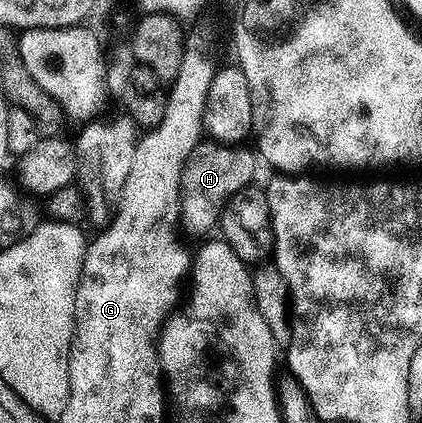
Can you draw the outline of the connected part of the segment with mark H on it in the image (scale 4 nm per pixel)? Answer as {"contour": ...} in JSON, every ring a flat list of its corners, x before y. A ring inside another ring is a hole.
{"contour":[[212,140,202,141,192,158,185,165,181,177,181,213,184,221,197,234,205,234,216,227,221,220,221,211,226,202,244,190,254,185,259,158,252,149,245,144,226,144]]}

